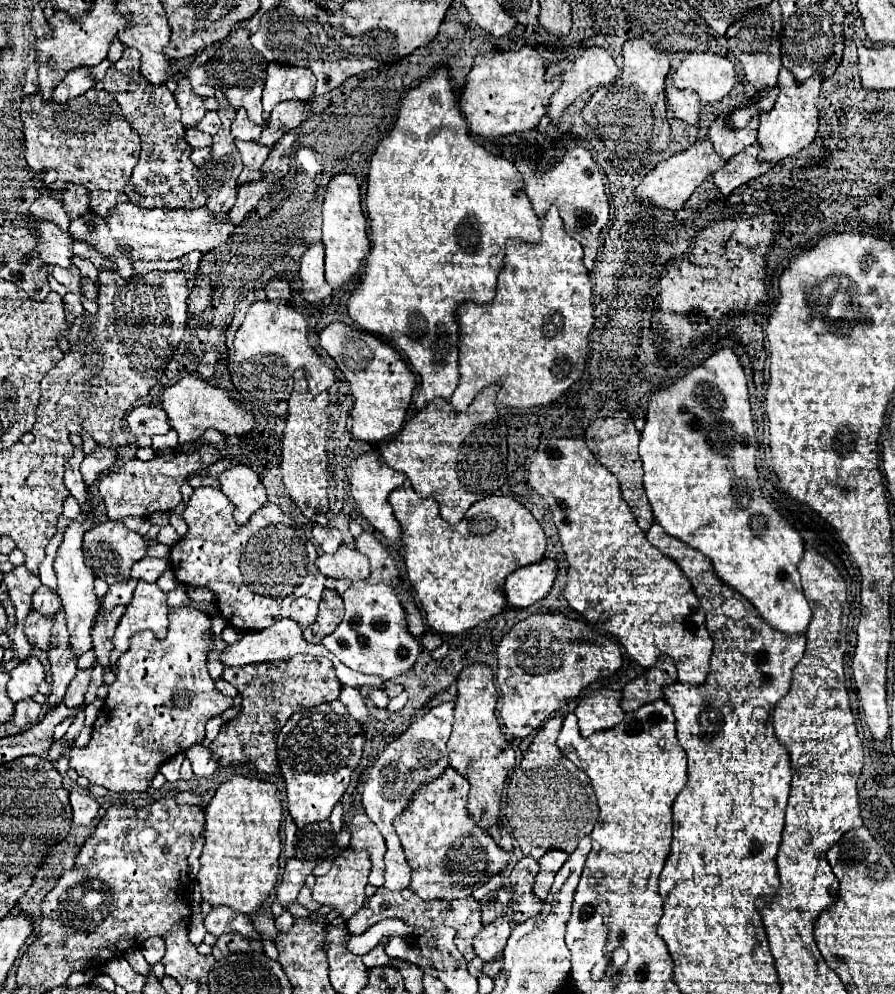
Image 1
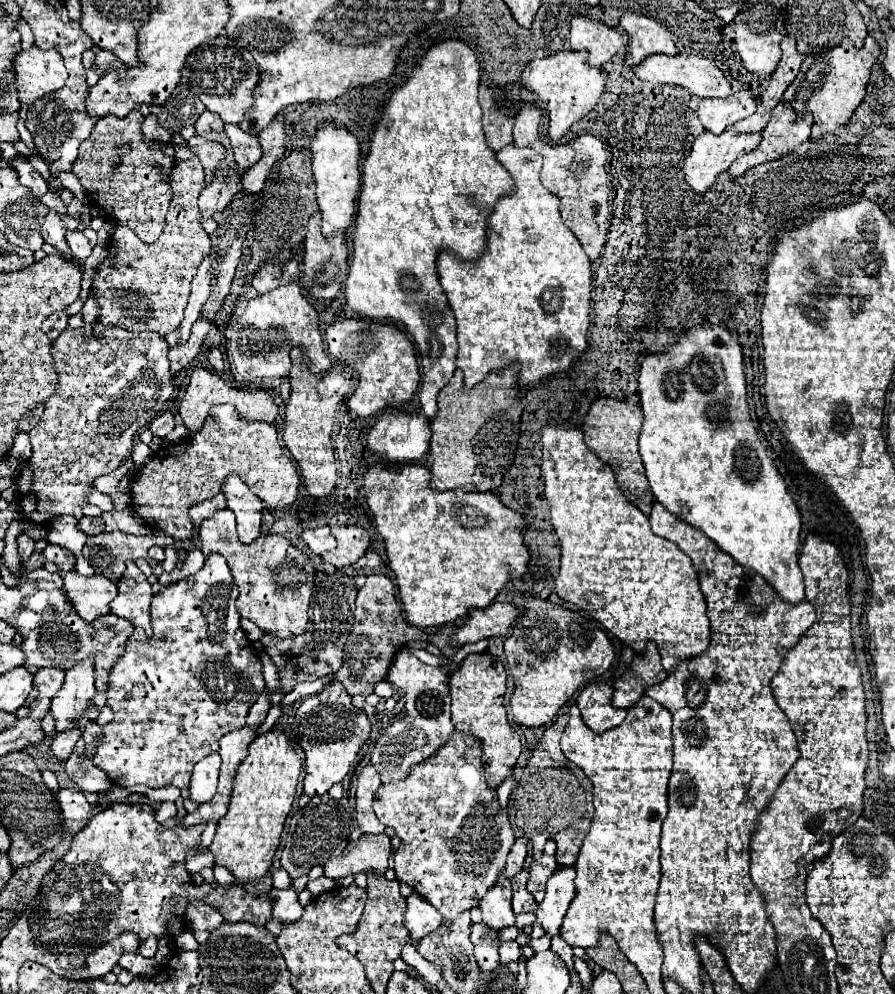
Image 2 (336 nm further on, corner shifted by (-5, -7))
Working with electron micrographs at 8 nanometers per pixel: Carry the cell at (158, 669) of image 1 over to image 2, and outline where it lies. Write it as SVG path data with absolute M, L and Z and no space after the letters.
M211 555L205 559L205 567L199 573L163 587L163 591L153 597L153 635L145 637L143 629L135 629L127 639L125 653L111 667L107 705L113 709L115 717L103 727L103 735L91 759L115 785L145 785L151 789L165 785L179 789L189 787L195 763L219 751L219 739L223 735L243 727L251 703L255 703L265 689L265 681L259 657L239 627L241 615L235 607L237 595L239 591L227 561L221 555Z

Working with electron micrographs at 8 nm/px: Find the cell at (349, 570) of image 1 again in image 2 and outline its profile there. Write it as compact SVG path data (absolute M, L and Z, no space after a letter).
M331 527L333 537L337 539L337 549L323 555L323 563L333 567L355 565L369 547L369 535L363 527Z

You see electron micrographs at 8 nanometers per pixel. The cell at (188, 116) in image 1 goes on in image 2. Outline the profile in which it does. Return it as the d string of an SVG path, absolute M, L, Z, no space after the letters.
M147 115L145 117L145 123L143 123L143 137L147 141L163 141L163 143L169 143L173 139L173 133L169 129L161 127L159 121L153 115Z

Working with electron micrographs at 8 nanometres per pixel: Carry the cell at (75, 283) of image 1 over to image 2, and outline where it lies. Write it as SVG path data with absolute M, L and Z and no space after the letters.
M67 231L67 243L71 247L71 253L75 255L77 261L85 261L91 255L91 245L87 241L87 237L81 231Z

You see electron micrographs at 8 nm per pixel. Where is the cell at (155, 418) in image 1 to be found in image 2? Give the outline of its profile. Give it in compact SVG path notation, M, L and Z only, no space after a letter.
M169 411L161 413L161 415L159 415L157 419L153 419L151 425L149 425L151 433L157 435L157 437L165 437L167 433L173 431L173 427L175 427L175 421L173 421L173 415L171 415Z

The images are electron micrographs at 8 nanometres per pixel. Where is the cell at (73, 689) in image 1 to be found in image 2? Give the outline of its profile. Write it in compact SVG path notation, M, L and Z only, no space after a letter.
M75 727L71 731L63 731L61 735L57 735L55 741L51 743L51 749L53 749L55 757L59 757L59 759L65 761L71 755L71 751L73 751L75 743L79 741L79 737L81 737L81 729L79 727Z

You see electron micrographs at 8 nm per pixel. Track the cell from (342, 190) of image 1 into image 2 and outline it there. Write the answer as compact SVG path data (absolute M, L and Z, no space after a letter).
M327 123L315 131L315 137L311 141L311 155L313 155L313 175L317 185L317 203L323 215L321 231L325 237L333 233L347 233L347 229L355 221L355 201L361 183L359 143L349 131L337 129L331 123Z

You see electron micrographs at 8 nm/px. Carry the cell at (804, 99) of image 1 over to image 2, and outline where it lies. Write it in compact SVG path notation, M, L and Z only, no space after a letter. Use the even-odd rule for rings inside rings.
M867 35L861 49L857 49L849 39L845 39L839 47L823 53L823 55L809 55L805 57L799 75L787 87L783 95L783 103L789 105L799 117L811 115L811 139L819 139L823 133L835 131L845 125L853 111L859 107L865 95L865 85L869 81L869 71L879 57L879 43ZM849 47L849 49L847 49Z

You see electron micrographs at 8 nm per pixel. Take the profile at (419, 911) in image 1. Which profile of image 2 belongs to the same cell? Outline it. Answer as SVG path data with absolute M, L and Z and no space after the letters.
M483 923L471 925L471 941L475 945L475 959L481 971L495 971L499 967L499 935Z

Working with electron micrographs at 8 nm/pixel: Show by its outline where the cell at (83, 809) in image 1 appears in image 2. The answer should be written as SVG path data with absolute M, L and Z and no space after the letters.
M59 789L57 799L59 799L61 813L65 819L87 819L91 815L93 805L85 799L85 795L81 791Z

